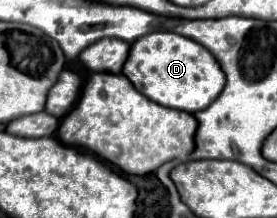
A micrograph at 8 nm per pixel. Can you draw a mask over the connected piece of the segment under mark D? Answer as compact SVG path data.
M157 31L139 37L129 49L123 75L153 103L187 113L205 109L225 87L225 73L221 71L217 59L203 45L173 31Z

